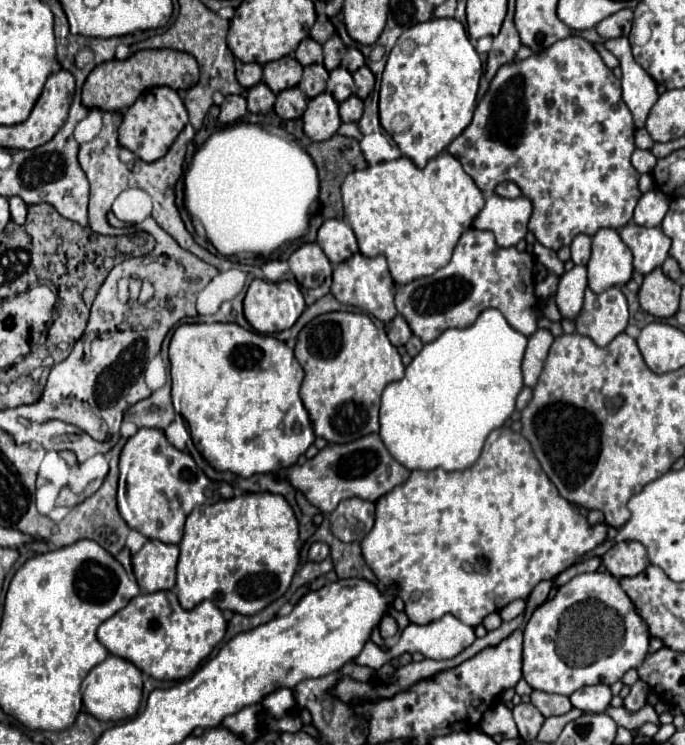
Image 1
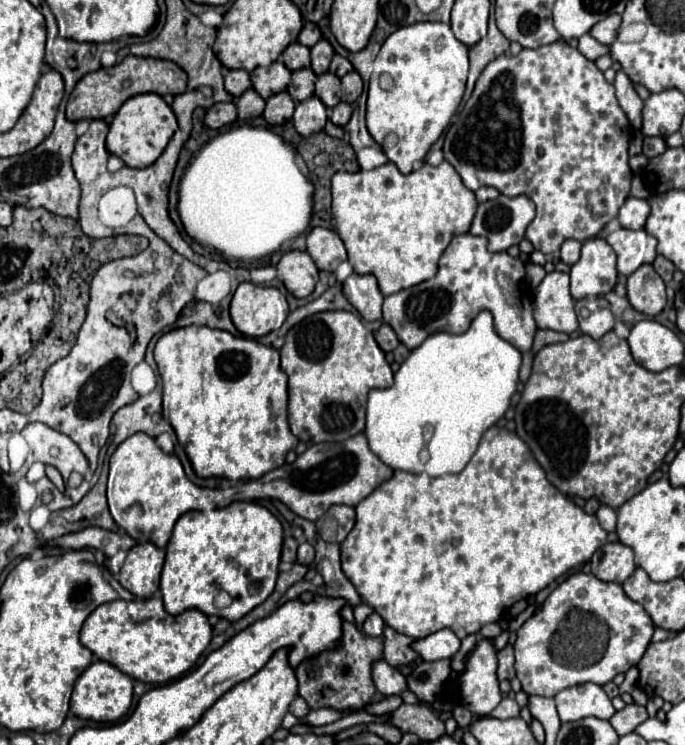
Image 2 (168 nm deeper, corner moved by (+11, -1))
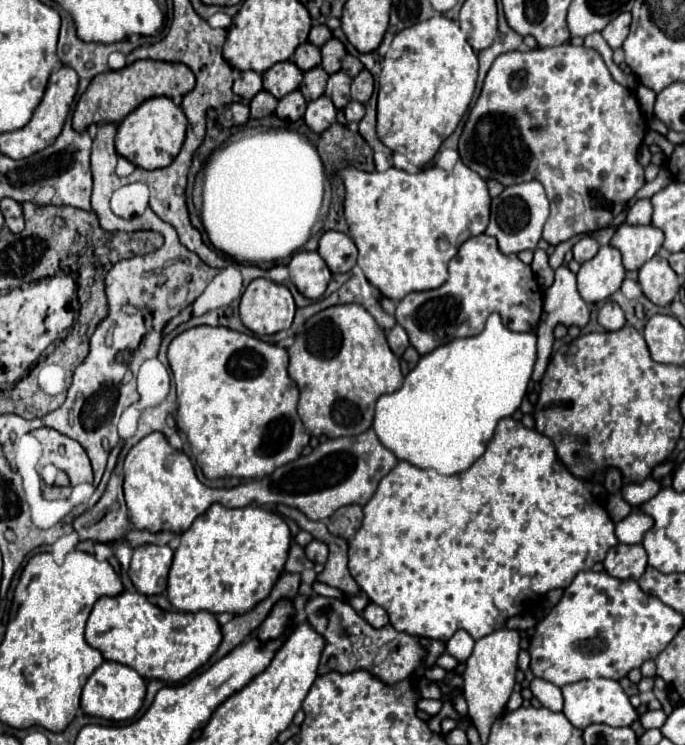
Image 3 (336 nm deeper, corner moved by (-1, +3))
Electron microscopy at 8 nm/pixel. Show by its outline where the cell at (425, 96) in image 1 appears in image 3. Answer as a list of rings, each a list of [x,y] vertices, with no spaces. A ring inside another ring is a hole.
[[[436,14],[430,20],[404,28],[392,40],[392,46],[386,52],[386,60],[382,64],[382,74],[378,79],[376,122],[378,138],[392,152],[404,154],[414,166],[422,168],[436,156],[442,142],[456,130],[458,122],[470,108],[476,88],[476,76],[478,76],[478,58],[466,34],[460,30],[458,18],[450,20],[442,14]]]

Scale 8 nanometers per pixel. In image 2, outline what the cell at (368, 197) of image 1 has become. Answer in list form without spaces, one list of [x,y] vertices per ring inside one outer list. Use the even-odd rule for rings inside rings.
[[[446,160],[436,168],[430,164],[422,164],[410,174],[400,174],[400,170],[392,162],[368,172],[336,172],[331,178],[330,190],[334,230],[348,250],[348,262],[360,276],[374,274],[384,296],[434,278],[438,270],[438,258],[454,236],[470,230],[478,206],[474,192],[462,184],[462,178]]]

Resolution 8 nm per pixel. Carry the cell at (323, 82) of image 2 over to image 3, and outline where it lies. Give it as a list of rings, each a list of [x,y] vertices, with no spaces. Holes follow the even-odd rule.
[[[336,72],[328,78],[326,86],[326,96],[332,98],[336,108],[344,108],[350,102],[350,76],[346,72]]]

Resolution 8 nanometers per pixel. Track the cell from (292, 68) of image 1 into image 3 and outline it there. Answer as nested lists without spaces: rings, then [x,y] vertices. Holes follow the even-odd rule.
[[[278,62],[270,70],[262,74],[264,90],[268,90],[274,98],[282,98],[284,94],[296,90],[302,82],[302,70],[294,62]]]

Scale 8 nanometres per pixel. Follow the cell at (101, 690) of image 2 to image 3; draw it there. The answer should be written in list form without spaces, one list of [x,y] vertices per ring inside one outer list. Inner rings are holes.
[[[106,660],[88,678],[88,682],[82,690],[82,710],[90,716],[124,722],[124,720],[130,720],[136,716],[136,712],[142,708],[144,696],[146,696],[146,680],[136,670],[132,670],[130,666]]]

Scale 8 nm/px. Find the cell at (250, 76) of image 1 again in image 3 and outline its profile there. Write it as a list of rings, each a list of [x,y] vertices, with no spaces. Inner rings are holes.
[[[254,70],[242,72],[240,78],[234,82],[234,92],[244,100],[254,98],[260,90],[262,90],[262,76]]]

